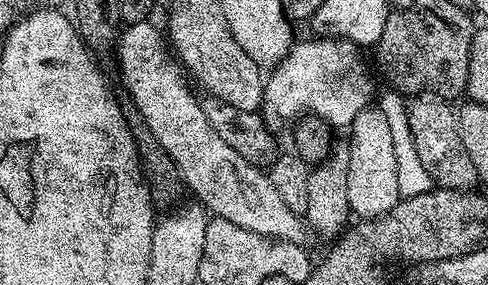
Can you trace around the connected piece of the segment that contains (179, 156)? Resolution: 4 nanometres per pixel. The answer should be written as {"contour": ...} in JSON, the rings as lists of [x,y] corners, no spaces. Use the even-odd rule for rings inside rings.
{"contour":[[[152,21],[130,24],[121,30],[115,51],[120,58],[120,79],[132,98],[131,106],[174,161],[183,186],[187,190],[189,187],[213,216],[234,221],[234,225],[250,229],[250,233],[303,244],[304,238],[310,235],[305,220],[282,201],[278,189],[274,189],[257,164],[238,154],[235,147],[226,145],[214,133],[203,102],[196,100],[195,93],[188,88],[189,76],[174,58],[165,32],[161,28],[159,31]]]}

